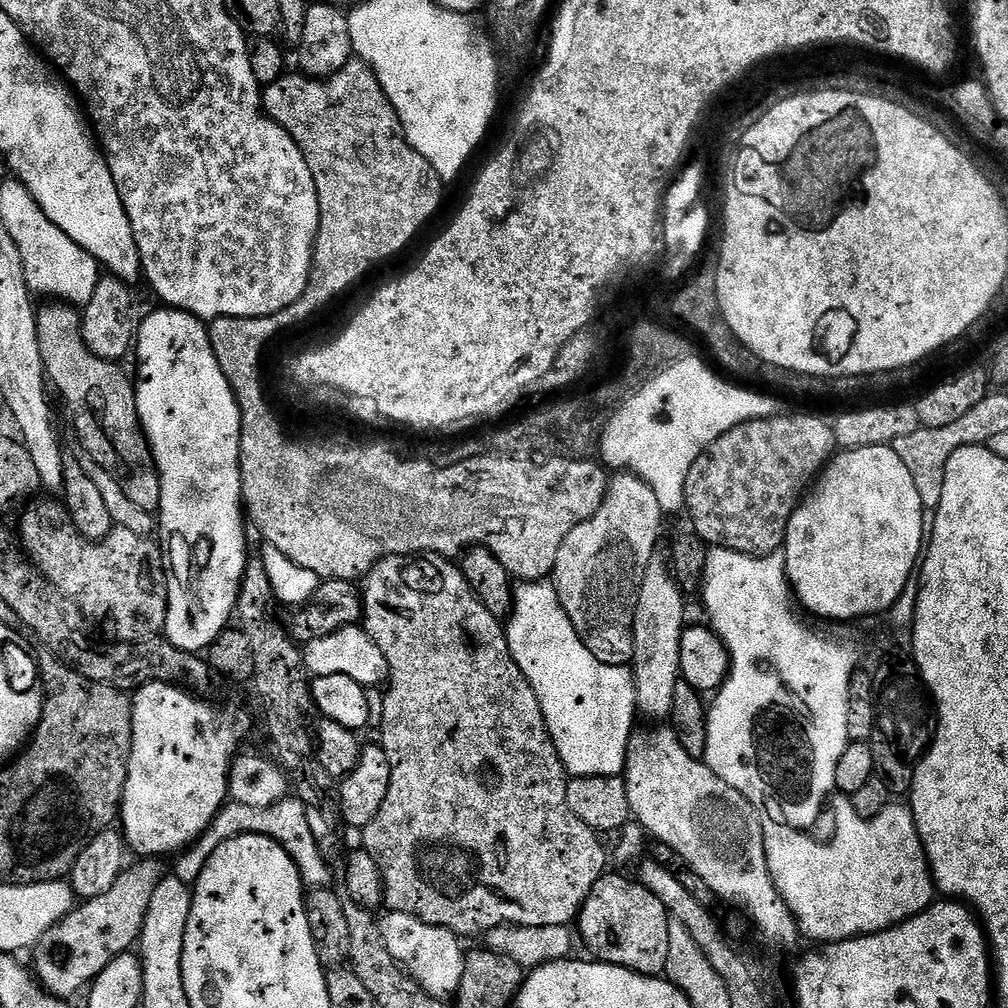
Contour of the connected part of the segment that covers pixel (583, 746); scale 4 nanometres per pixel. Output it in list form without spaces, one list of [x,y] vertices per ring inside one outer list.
[[[548,580],[515,585],[506,635],[514,662],[535,690],[538,706],[542,706],[565,773],[569,777],[620,776],[628,763],[628,744],[638,721],[631,667],[603,664],[586,650],[574,622],[562,610],[555,586]]]

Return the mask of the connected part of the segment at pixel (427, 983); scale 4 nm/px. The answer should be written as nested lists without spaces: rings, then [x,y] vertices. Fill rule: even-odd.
[[[388,912],[385,920],[379,921],[380,933],[386,942],[386,950],[413,976],[420,988],[436,1000],[447,1001],[455,997],[462,982],[465,949],[460,949],[461,937],[455,932],[422,922],[405,912]]]

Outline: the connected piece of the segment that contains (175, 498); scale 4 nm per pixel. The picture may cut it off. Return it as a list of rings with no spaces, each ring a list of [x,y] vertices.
[[[160,306],[157,312],[150,313],[141,324],[139,321],[138,331],[134,336],[135,356],[137,362],[140,363],[140,373],[135,373],[134,376],[136,409],[140,415],[140,426],[152,448],[152,456],[156,459],[156,469],[160,471],[162,498],[158,513],[158,540],[162,545],[162,552],[166,557],[166,568],[171,576],[168,581],[168,617],[164,623],[163,635],[171,644],[178,646],[178,650],[200,654],[207,650],[210,642],[214,642],[214,638],[218,638],[218,634],[222,634],[224,628],[229,627],[236,611],[236,599],[240,593],[244,567],[250,558],[250,554],[247,554],[248,536],[244,533],[246,509],[244,507],[244,491],[242,490],[242,474],[240,473],[240,435],[242,434],[240,407],[234,398],[234,392],[230,390],[230,384],[226,382],[226,376],[222,374],[222,368],[218,366],[218,360],[214,358],[214,350],[208,337],[208,324],[196,316],[190,315],[189,312],[183,312],[180,308]]]

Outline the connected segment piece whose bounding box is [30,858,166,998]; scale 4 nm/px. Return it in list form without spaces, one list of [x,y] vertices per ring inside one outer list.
[[[144,858],[136,863],[140,864],[134,865],[133,868],[131,865],[127,870],[121,872],[119,878],[114,882],[114,886],[110,886],[110,890],[106,890],[106,894],[98,894],[98,898],[90,898],[74,907],[68,916],[53,925],[35,944],[34,951],[31,953],[33,956],[30,968],[40,987],[49,996],[72,998],[75,992],[83,993],[96,979],[96,976],[102,974],[102,970],[106,970],[106,966],[110,966],[110,962],[114,962],[114,958],[137,947],[146,918],[146,910],[150,906],[150,898],[154,898],[154,890],[158,886],[158,882],[164,879],[166,869],[160,865],[163,863],[156,858]]]

